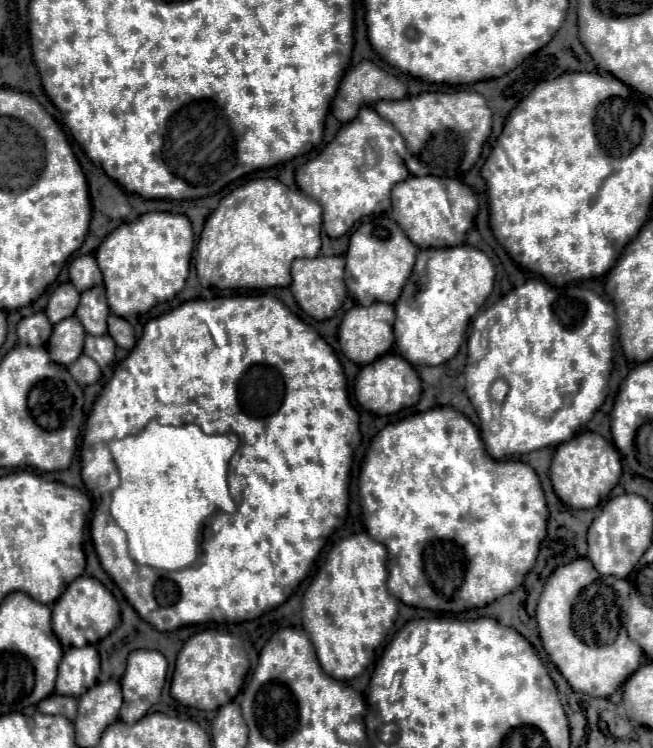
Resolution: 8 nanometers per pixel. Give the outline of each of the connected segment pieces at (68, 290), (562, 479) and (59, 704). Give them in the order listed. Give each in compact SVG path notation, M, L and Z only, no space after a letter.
M70 282L58 286L54 290L54 294L50 296L50 302L46 306L48 320L52 320L52 324L58 324L60 320L74 316L78 300L80 300L80 292Z
M582 432L568 440L568 444L560 444L550 464L550 480L554 492L564 504L572 508L596 508L600 500L604 500L618 484L620 476L622 464L616 446L596 432Z
M52 694L48 698L44 698L40 704L38 704L38 710L42 714L62 714L66 716L68 720L74 720L76 718L76 712L78 712L78 702L74 696L60 696L60 694Z

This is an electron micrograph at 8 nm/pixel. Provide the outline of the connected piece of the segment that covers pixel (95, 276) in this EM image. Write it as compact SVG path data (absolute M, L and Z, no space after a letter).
M92 254L74 258L74 262L70 264L70 282L80 292L84 292L88 288L94 288L96 284L102 284L102 272L100 272Z

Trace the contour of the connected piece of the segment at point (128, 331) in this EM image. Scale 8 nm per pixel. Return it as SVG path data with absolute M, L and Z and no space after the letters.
M110 314L108 316L108 332L120 348L126 348L126 350L134 348L136 334L134 334L134 328L124 318Z

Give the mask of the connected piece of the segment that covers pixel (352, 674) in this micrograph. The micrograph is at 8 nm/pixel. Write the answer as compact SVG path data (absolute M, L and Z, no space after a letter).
M360 532L360 534L352 534L344 538L330 550L324 566L317 571L312 584L308 586L304 600L302 600L302 624L328 676L336 680L356 678L374 658L376 648L384 642L388 630L394 626L394 620L398 614L398 600L396 596L388 592L386 578L388 578L388 570L386 570L384 544L372 540L366 532Z

